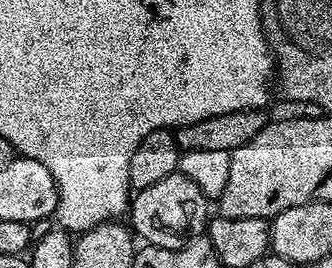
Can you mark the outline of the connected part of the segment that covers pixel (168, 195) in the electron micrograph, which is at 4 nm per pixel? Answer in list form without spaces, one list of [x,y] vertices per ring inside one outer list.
[[[178,170],[155,182],[155,186],[140,189],[132,197],[127,220],[132,231],[140,239],[142,236],[145,244],[154,244],[156,248],[182,248],[206,231],[211,219],[209,204],[203,190]]]

